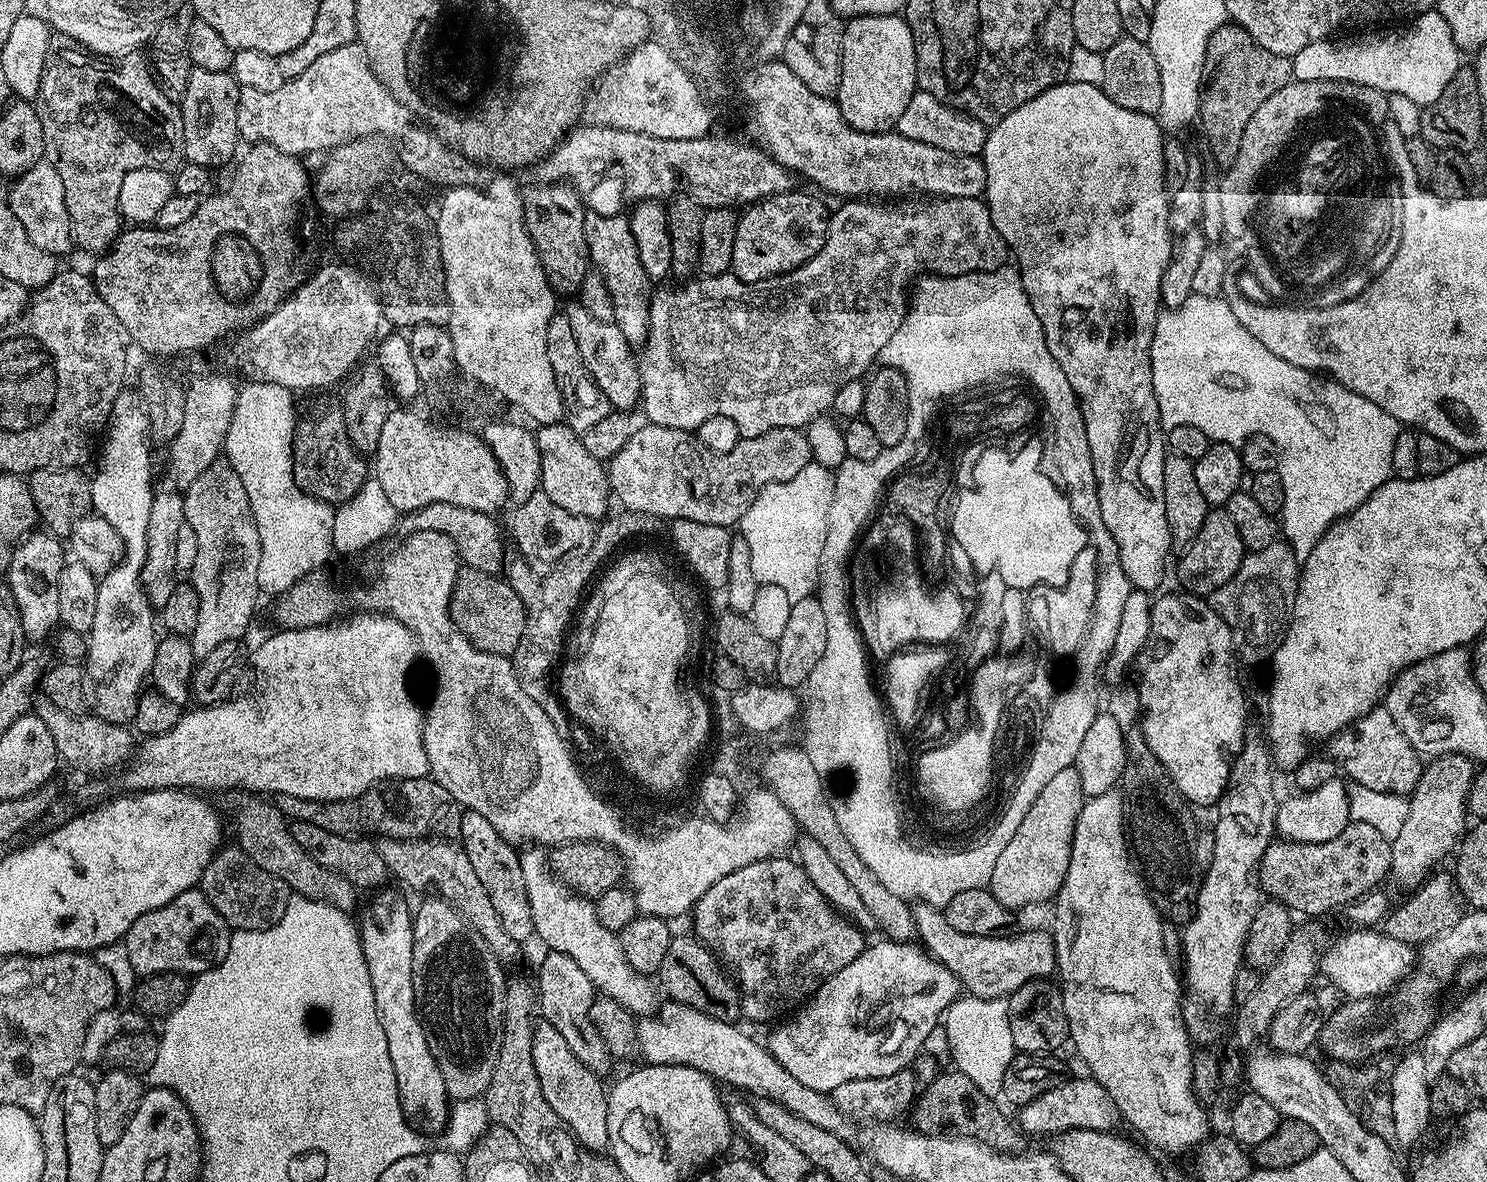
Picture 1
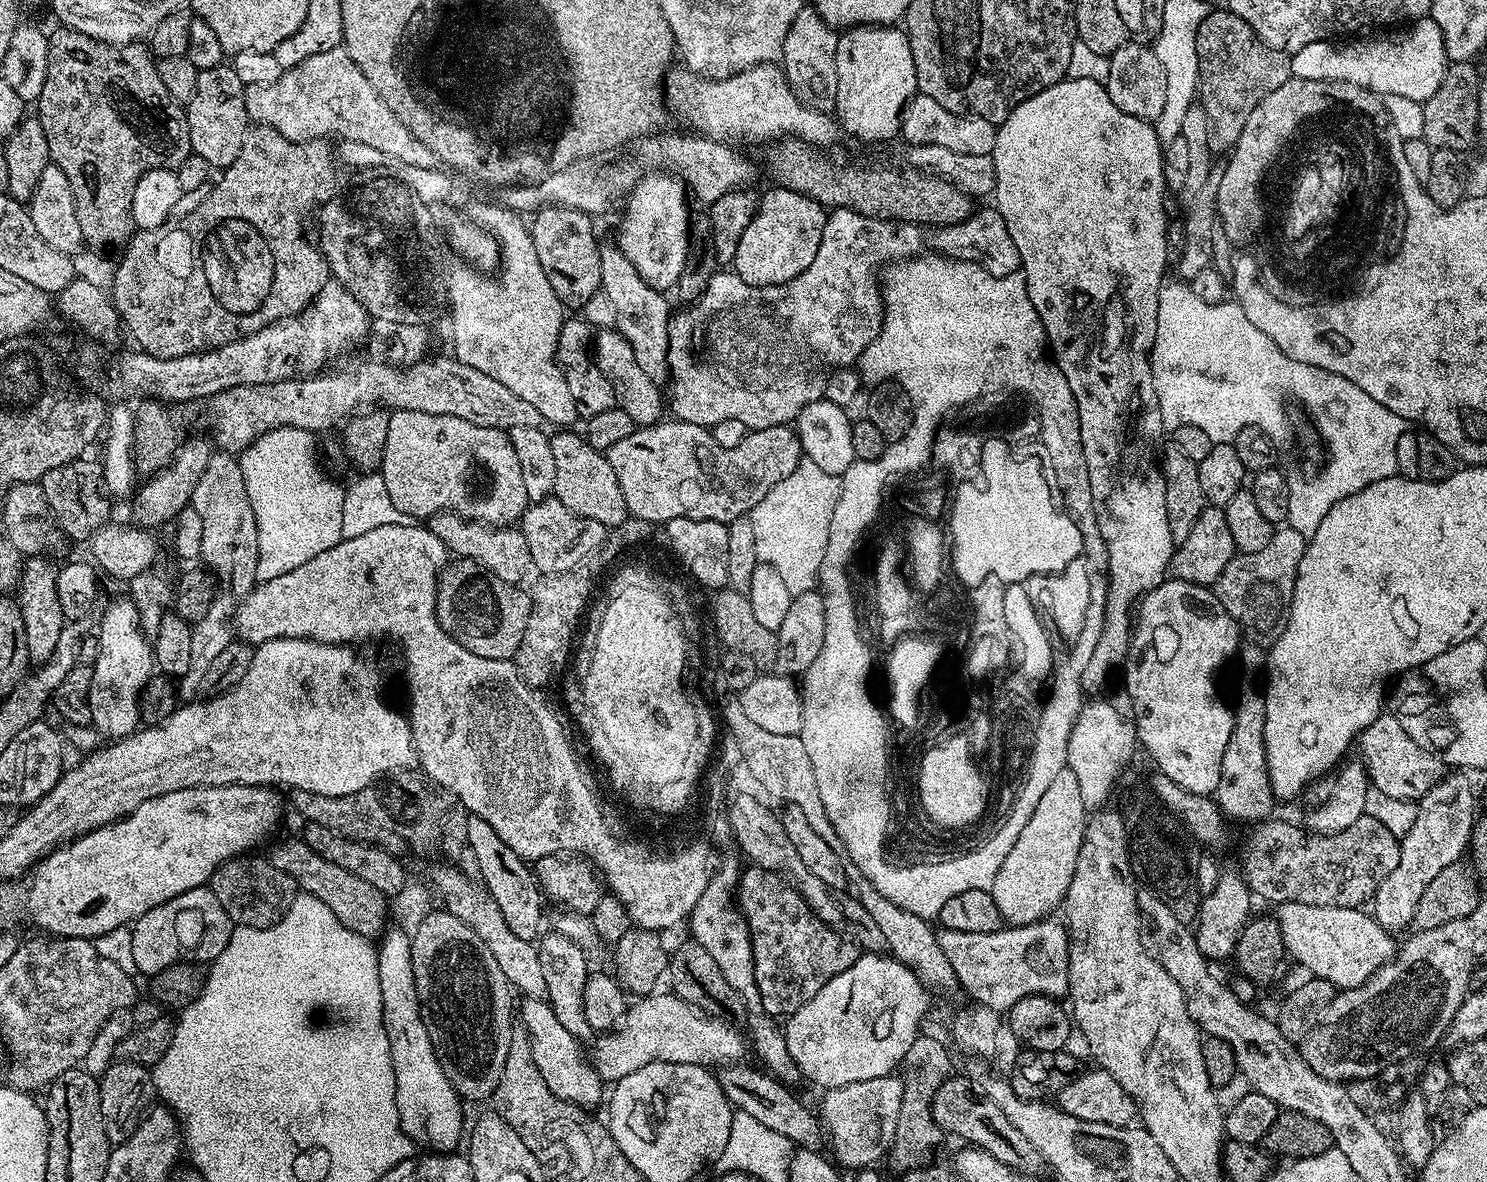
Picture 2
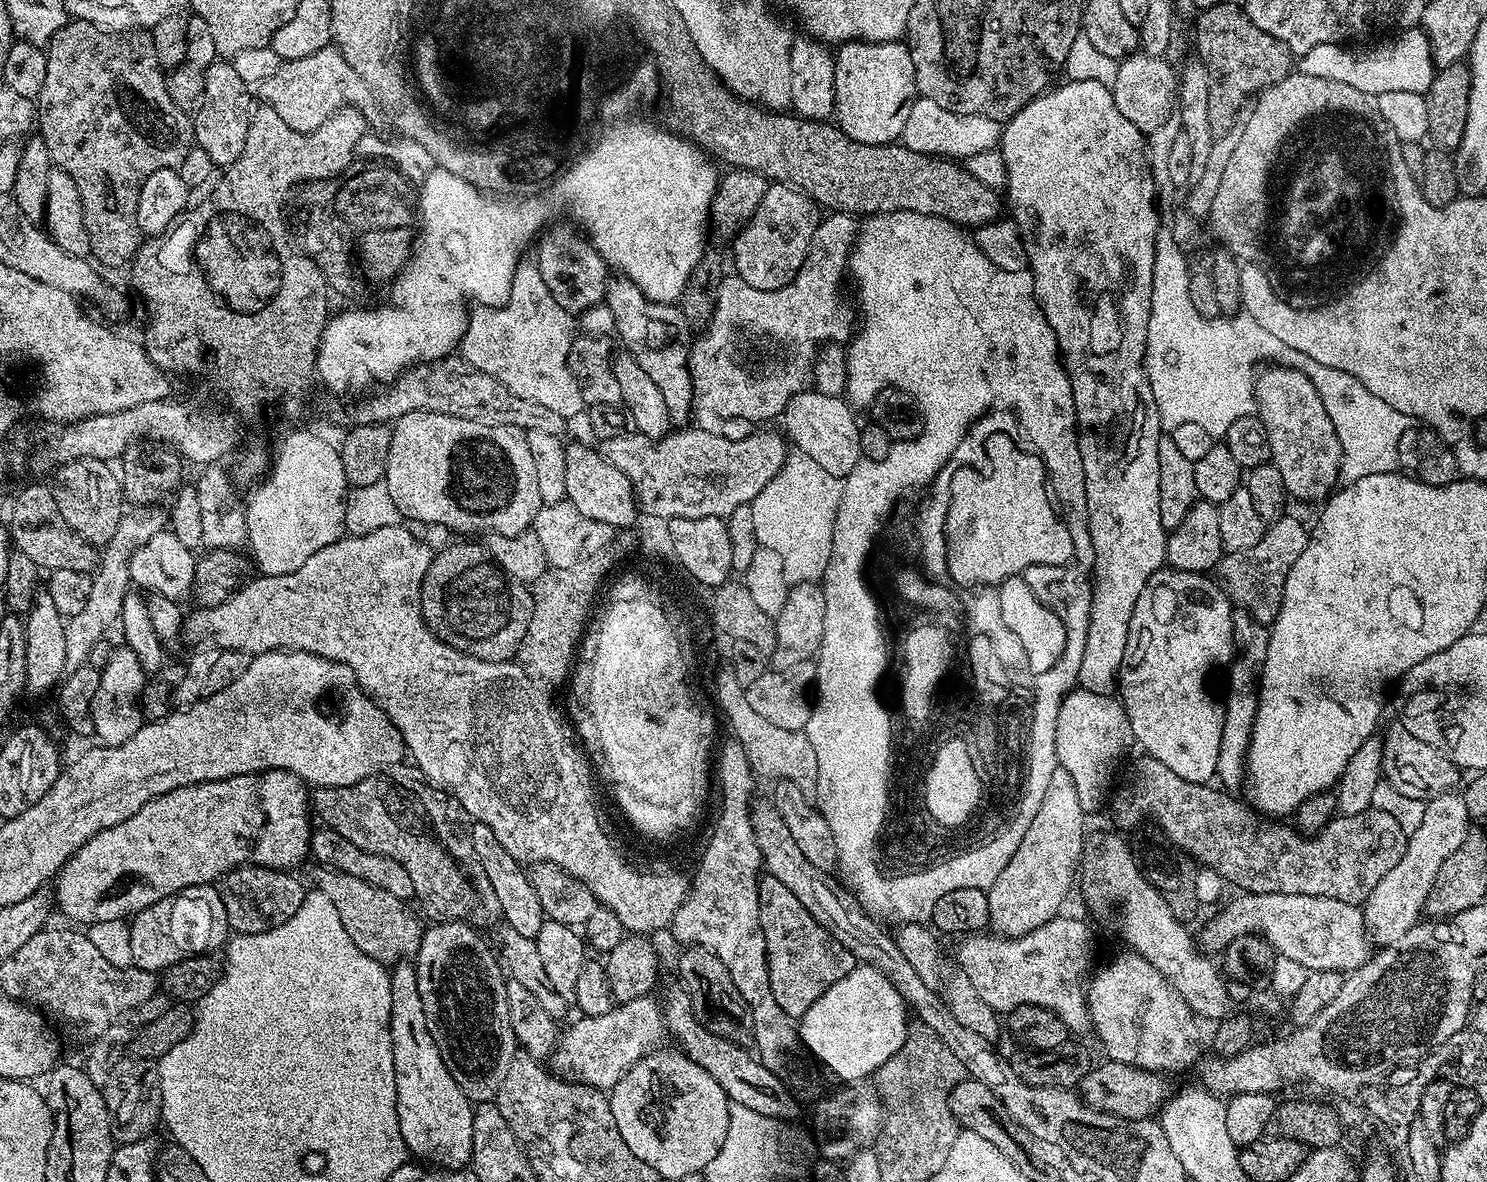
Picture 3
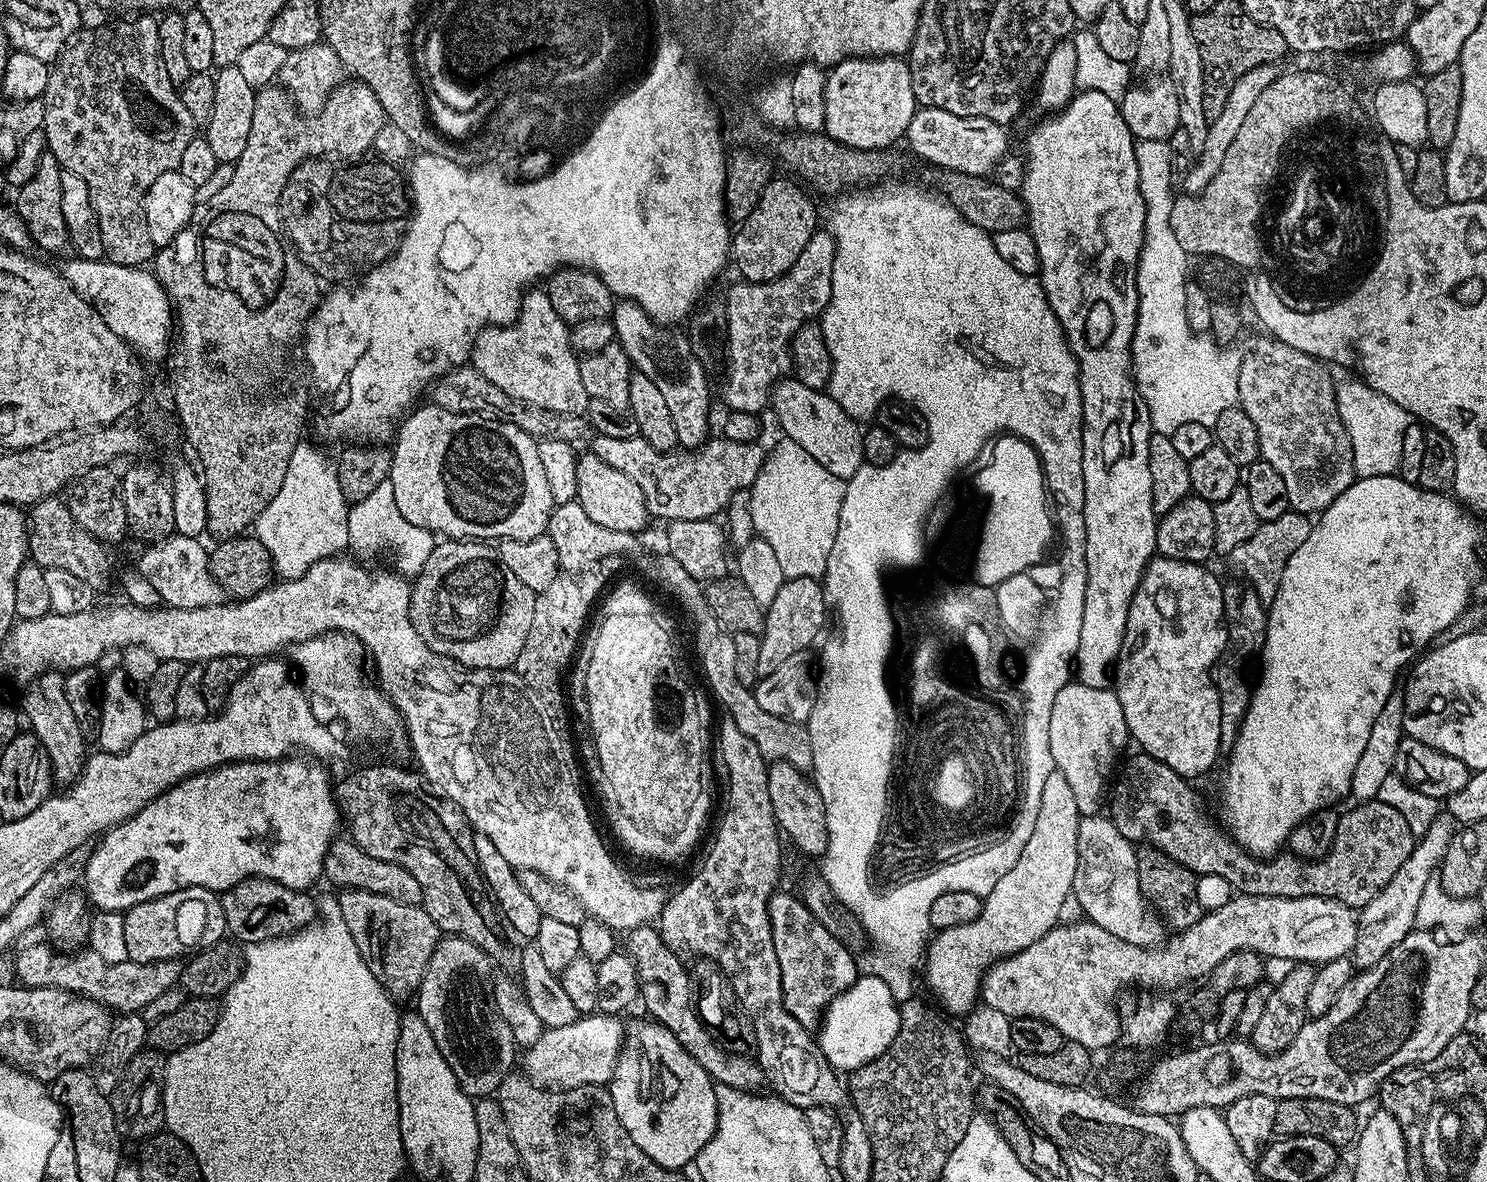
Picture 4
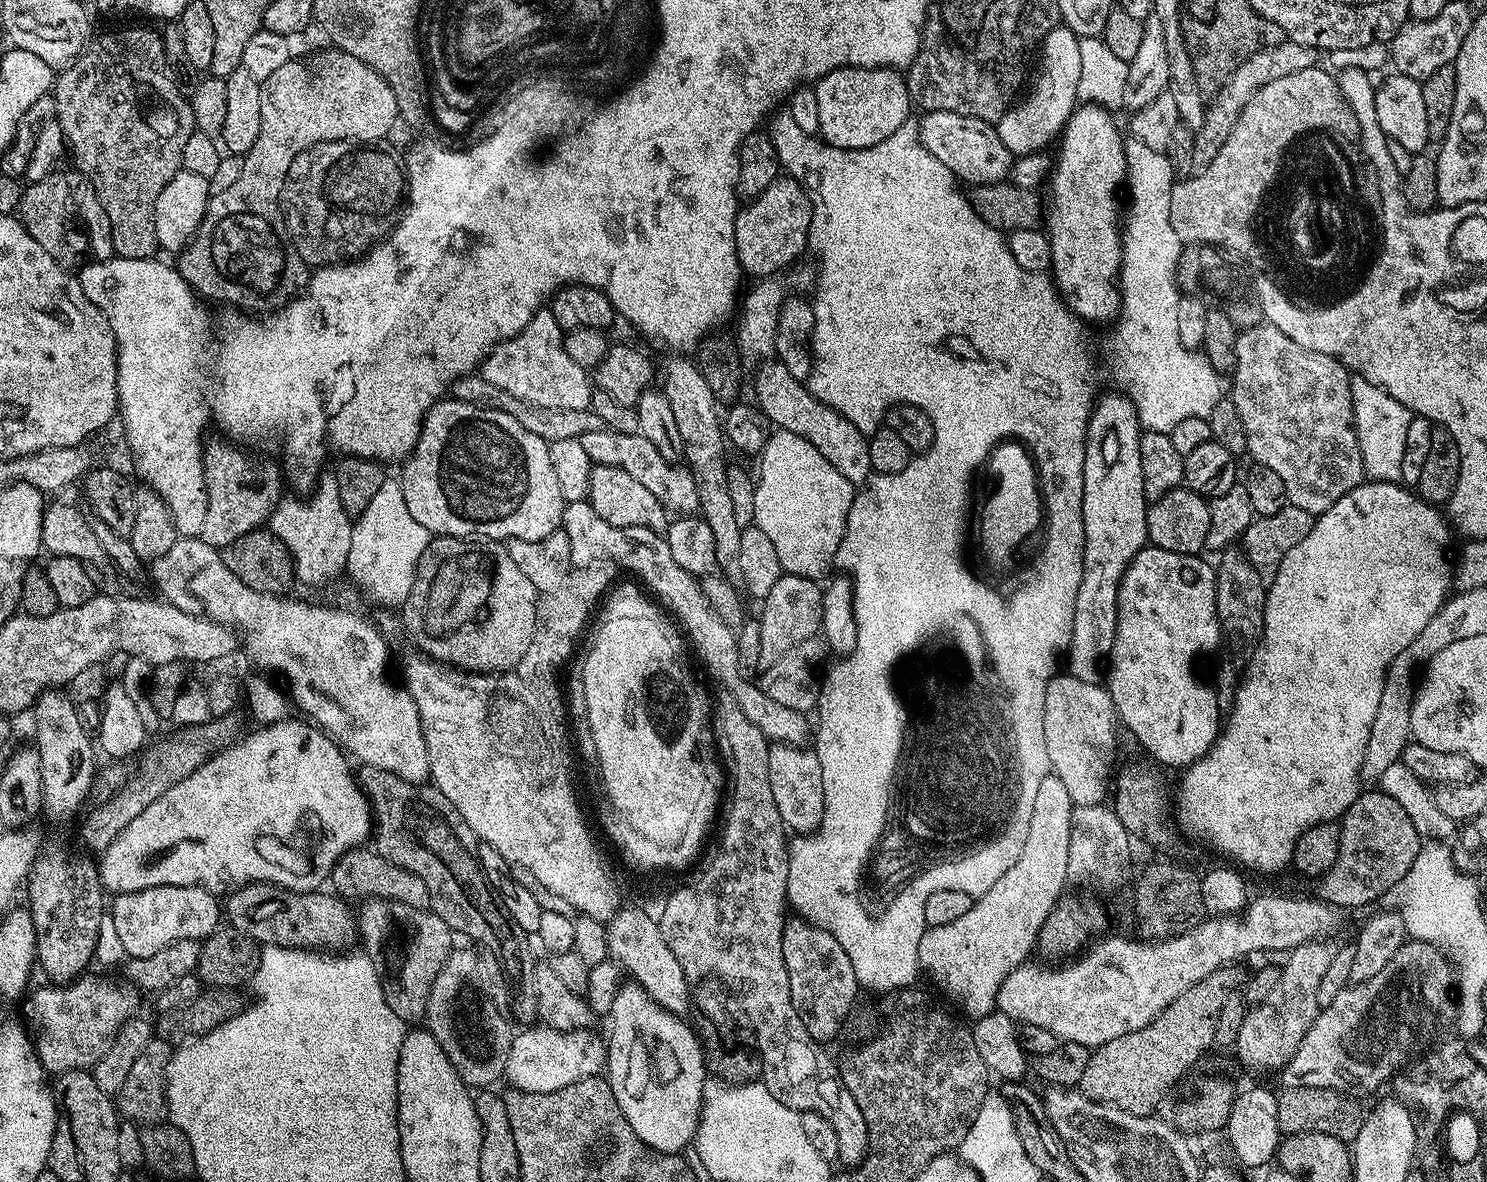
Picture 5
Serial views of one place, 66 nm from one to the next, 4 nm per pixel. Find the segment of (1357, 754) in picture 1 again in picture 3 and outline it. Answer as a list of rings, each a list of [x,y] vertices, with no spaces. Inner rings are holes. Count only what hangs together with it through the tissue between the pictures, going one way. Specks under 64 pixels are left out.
[[[1393,722],[1388,728],[1388,733],[1382,736],[1382,743],[1383,779],[1399,794],[1427,802],[1457,787],[1456,783],[1462,776],[1461,769],[1439,748],[1430,746],[1430,742],[1414,738],[1414,734],[1410,734],[1410,730],[1406,730],[1404,724]]]

